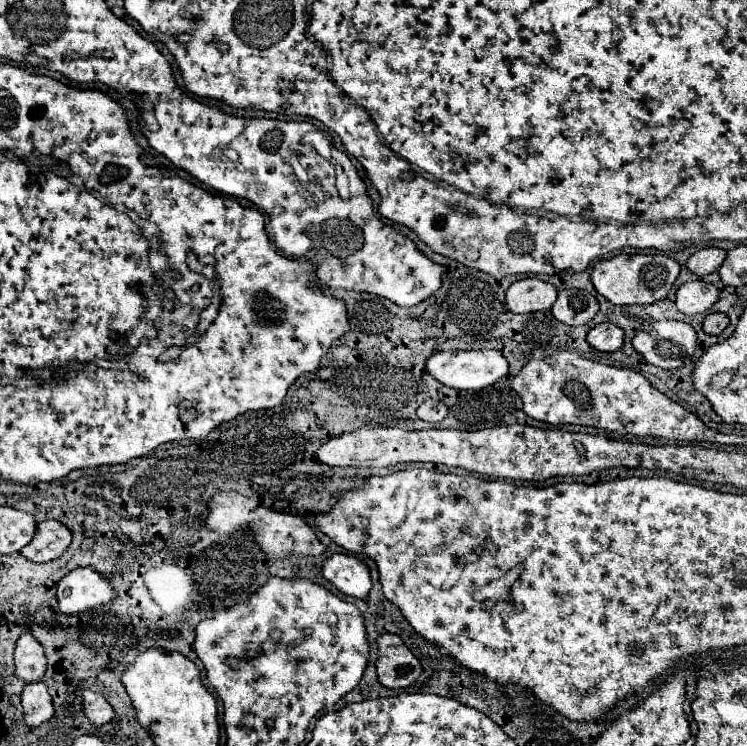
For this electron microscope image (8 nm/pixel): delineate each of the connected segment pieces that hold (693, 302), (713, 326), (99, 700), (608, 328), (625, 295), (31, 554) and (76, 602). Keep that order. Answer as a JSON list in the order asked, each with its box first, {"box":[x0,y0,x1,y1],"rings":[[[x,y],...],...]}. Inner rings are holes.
[{"box":[677,281,719,315],"rings":[[[705,281],[685,283],[677,291],[677,307],[685,315],[697,315],[709,311],[717,299],[719,299],[719,289]]]},{"box":[703,313,729,335],"rings":[[[711,313],[711,315],[707,315],[705,321],[703,321],[703,331],[705,331],[707,335],[721,335],[727,325],[729,325],[727,315],[723,315],[723,313]]]},{"box":[83,691,113,727],"rings":[[[83,691],[83,709],[85,709],[87,719],[97,727],[101,727],[113,719],[113,707],[99,693]]]},{"box":[587,323,623,351],"rings":[[[599,323],[587,333],[587,343],[597,351],[619,351],[623,347],[623,329],[613,323]]]},{"box":[591,255,679,305],"rings":[[[615,255],[595,263],[591,281],[599,295],[603,295],[613,305],[651,305],[667,297],[675,279],[679,277],[679,263],[667,255]]]},{"box":[21,521,71,563],"rings":[[[43,521],[37,525],[35,537],[21,549],[21,555],[33,563],[57,559],[71,543],[71,531],[61,521]]]},{"box":[57,567,115,615],"rings":[[[77,567],[65,575],[57,587],[59,609],[65,615],[83,613],[95,605],[107,605],[115,599],[115,591],[91,567]]]}]

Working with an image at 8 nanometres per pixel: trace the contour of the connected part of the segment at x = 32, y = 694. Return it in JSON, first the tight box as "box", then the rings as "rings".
{"box":[21,683,55,727],"rings":[[[43,683],[25,685],[21,694],[24,719],[29,727],[39,727],[55,715],[53,699]]]}

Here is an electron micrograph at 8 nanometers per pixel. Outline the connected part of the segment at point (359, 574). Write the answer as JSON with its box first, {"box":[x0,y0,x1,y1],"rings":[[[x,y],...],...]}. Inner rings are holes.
{"box":[323,553,371,599],"rings":[[[347,553],[331,555],[323,565],[323,577],[341,593],[357,599],[365,599],[371,591],[369,567],[361,559]]]}

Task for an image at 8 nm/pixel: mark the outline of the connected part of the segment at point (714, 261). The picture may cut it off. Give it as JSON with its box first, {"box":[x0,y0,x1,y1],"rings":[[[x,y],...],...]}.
{"box":[687,247,725,277],"rings":[[[707,247],[707,249],[699,249],[697,253],[693,253],[687,261],[687,269],[699,277],[705,277],[709,273],[715,273],[723,259],[725,259],[725,251],[717,249],[717,247]]]}

